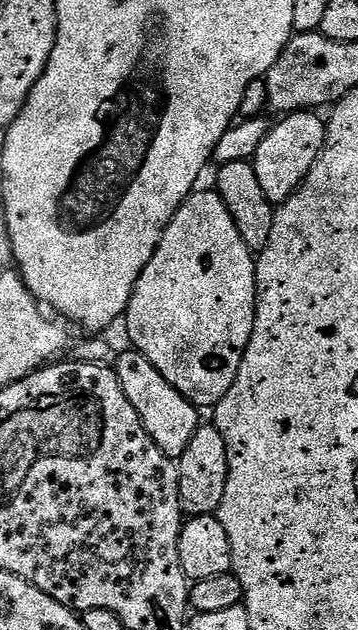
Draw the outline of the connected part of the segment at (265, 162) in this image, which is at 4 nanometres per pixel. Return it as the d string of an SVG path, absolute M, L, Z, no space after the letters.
M296 112L280 117L265 140L261 140L261 148L257 148L253 165L257 180L261 180L261 188L271 203L282 204L290 194L295 193L323 153L327 132L324 119L319 119L317 115L315 112Z

